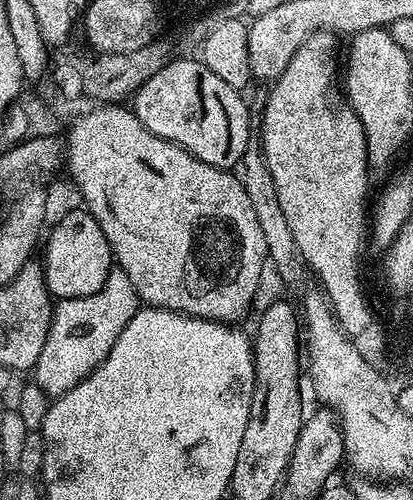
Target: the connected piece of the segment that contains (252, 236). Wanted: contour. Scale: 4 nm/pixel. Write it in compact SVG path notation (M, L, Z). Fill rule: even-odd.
M100 103L100 104L97 104L97 105L96 105L96 106L95 106L95 107L94 107L94 108L97 108L97 109L92 109L92 110L90 110L90 111L89 111L89 113L84 113L84 114L82 114L82 115L81 115L81 117L80 117L80 118L78 118L78 119L77 119L77 121L76 121L76 122L74 122L74 123L73 123L73 125L72 125L72 126L70 126L70 127L69 127L69 129L68 129L68 143L67 143L67 141L66 141L66 169L67 169L67 165L68 165L68 173L69 173L69 175L70 175L70 176L72 176L72 181L73 181L73 183L74 183L74 184L76 184L76 189L77 189L77 191L78 191L78 192L80 192L80 197L81 197L81 199L82 199L82 200L84 200L84 201L81 201L81 202L82 202L82 205L83 205L83 208L85 208L85 209L87 209L87 210L88 210L88 212L89 212L89 213L92 213L92 214L93 214L93 215L94 215L94 219L95 219L95 220L96 220L96 222L97 222L97 223L98 223L98 227L102 227L102 235L106 235L106 243L110 243L110 251L111 251L111 252L112 252L112 255L113 255L113 258L114 258L114 261L115 261L115 264L116 264L116 265L117 265L117 266L118 266L118 268L120 268L120 269L121 269L121 270L122 270L122 271L126 271L126 275L130 275L130 283L134 283L134 291L135 291L135 292L136 292L136 293L137 293L137 294L138 294L138 295L139 295L139 297L140 297L140 299L141 299L141 302L143 302L143 304L144 304L144 305L145 305L145 306L148 306L148 307L151 307L151 308L154 308L154 309L169 309L169 310L170 310L170 311L174 311L174 312L175 312L175 313L189 313L189 315L190 315L190 316L192 316L192 317L201 317L201 318L202 318L202 319L210 319L210 320L211 320L211 321L223 321L223 322L225 322L225 323L240 323L240 320L242 320L242 319L243 319L243 317L244 317L244 316L246 316L246 315L247 315L247 313L248 313L248 308L250 308L250 307L251 307L251 305L252 305L252 300L254 300L254 299L255 299L255 297L256 297L256 292L258 292L258 291L259 291L259 289L260 289L260 280L262 280L262 279L263 279L263 277L264 277L264 265L265 265L265 269L266 269L266 262L267 262L267 261L268 261L268 248L267 248L267 247L266 247L266 238L265 238L265 236L263 236L263 235L262 235L262 226L261 226L261 224L259 224L259 223L258 223L258 215L257 215L257 213L256 213L256 212L254 212L254 206L252 206L252 204L250 204L250 195L246 195L246 187L242 187L242 183L241 183L241 182L240 182L240 179L239 179L239 176L237 176L237 174L236 174L236 173L235 173L235 172L232 172L232 171L229 171L229 170L226 170L226 169L219 169L219 168L218 168L218 167L214 167L214 166L213 166L213 165L211 165L211 164L210 164L210 163L202 163L202 159L198 159L198 158L197 158L197 157L195 157L195 156L194 156L194 154L192 154L192 153L188 153L188 152L186 152L186 150L184 150L184 149L183 149L183 148L182 148L182 146L180 146L180 145L175 145L175 143L174 143L174 142L173 142L173 141L167 141L167 140L166 140L166 139L162 139L162 138L161 138L161 137L159 137L159 136L158 136L158 135L154 135L154 134L153 134L153 133L152 133L152 132L151 132L151 131L150 131L150 130L148 130L148 128L147 128L147 127L145 127L145 126L144 126L144 124L143 124L143 123L142 123L142 122L141 122L141 121L139 121L139 120L138 120L138 118L137 118L137 117L136 117L136 114L135 114L135 112L133 112L133 110L132 110L132 109L131 109L131 108L128 108L128 109L123 109L123 107L122 107L122 106L124 106L124 105L123 105L123 104L120 104L120 103Z

